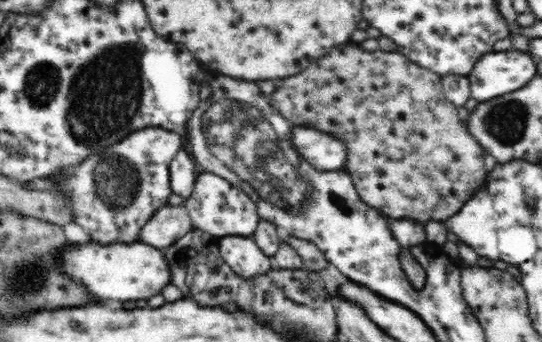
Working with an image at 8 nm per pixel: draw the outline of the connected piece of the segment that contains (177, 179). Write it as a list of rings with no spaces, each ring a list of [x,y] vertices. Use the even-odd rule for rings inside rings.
[[[183,149],[177,152],[169,169],[169,186],[171,186],[173,193],[186,200],[193,193],[198,171],[199,169],[193,157],[190,157],[190,153],[183,151]]]

